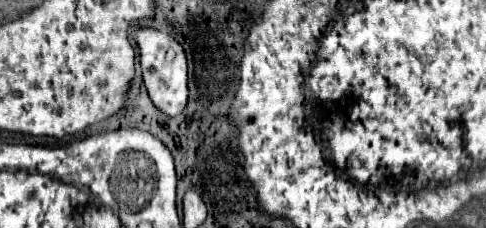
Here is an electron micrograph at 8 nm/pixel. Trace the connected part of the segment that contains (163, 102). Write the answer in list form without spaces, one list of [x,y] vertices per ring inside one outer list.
[[[135,28],[133,38],[139,46],[143,82],[153,104],[165,114],[177,116],[187,104],[187,58],[181,44],[173,38],[171,32],[153,28]]]

